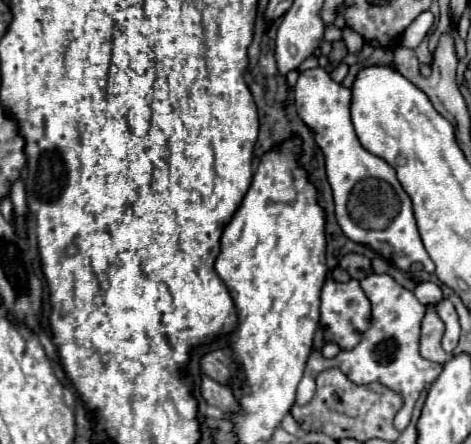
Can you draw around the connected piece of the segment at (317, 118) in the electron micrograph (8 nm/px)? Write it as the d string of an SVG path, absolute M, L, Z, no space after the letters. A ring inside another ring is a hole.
M321 67L303 71L295 85L297 115L311 129L315 145L325 157L337 223L351 241L385 255L397 269L407 271L411 263L423 263L425 269L433 273L433 261L425 251L415 225L411 199L397 181L395 169L385 159L361 147L351 123L349 99L351 91L335 83Z

